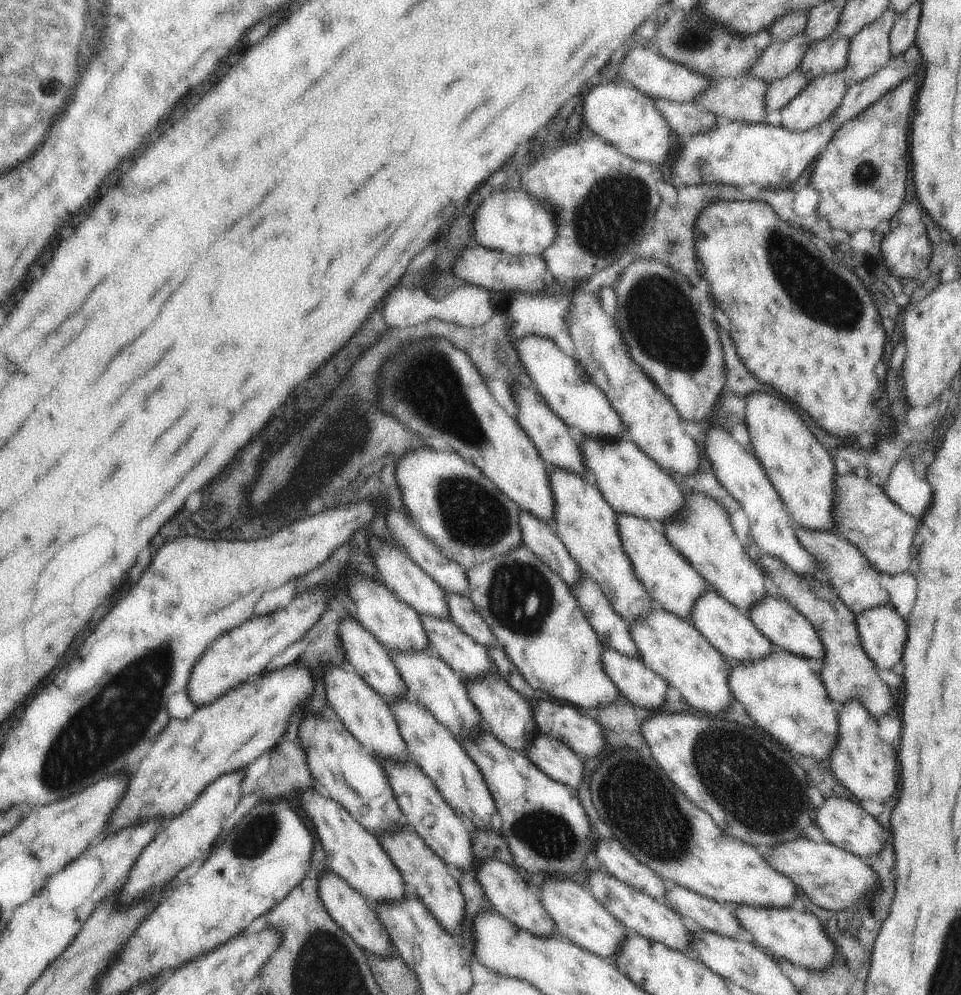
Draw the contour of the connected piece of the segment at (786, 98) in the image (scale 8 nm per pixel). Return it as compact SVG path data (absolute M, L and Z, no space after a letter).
M797 69L785 78L770 83L766 96L767 113L784 109L811 81L805 73Z

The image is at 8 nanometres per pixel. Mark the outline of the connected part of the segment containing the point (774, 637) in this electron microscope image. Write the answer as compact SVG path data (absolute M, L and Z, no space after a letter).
M767 596L762 601L756 601L747 612L754 622L754 625L766 636L773 644L780 646L788 653L801 658L814 658L824 662L826 658L826 648L810 624L807 618L799 614L791 605L782 602L780 599Z

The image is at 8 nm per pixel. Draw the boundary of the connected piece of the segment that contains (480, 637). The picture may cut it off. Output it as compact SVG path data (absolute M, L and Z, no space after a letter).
M455 593L446 594L446 601L451 611L450 620L452 620L453 624L456 624L477 644L484 647L498 647L502 649L488 624L480 617L478 610L468 596Z

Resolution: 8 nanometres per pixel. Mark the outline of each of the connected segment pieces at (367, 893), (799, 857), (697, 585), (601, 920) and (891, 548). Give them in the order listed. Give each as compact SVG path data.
M323 791L294 793L298 808L310 820L316 838L322 844L329 870L353 890L358 890L370 907L394 903L406 896L406 882L388 858L380 842L366 832L340 803L326 796Z
M799 837L762 854L779 874L792 880L796 888L805 892L814 904L826 910L838 912L854 907L857 900L870 898L880 890L880 876L865 863L863 858L828 841L818 843Z
M617 514L619 535L626 555L635 567L636 575L648 594L667 612L682 619L690 619L694 604L710 588L694 566L667 540L665 528L633 515Z
M546 875L545 879L544 886L538 887L542 890L541 902L552 916L561 936L598 957L605 957L610 961L614 959L631 932L606 910L587 887L558 876Z
M850 472L844 476L836 474L835 478L832 520L838 532L858 548L874 570L890 576L908 572L914 560L914 536L918 530L918 520L894 504L884 489L866 478L863 472Z

